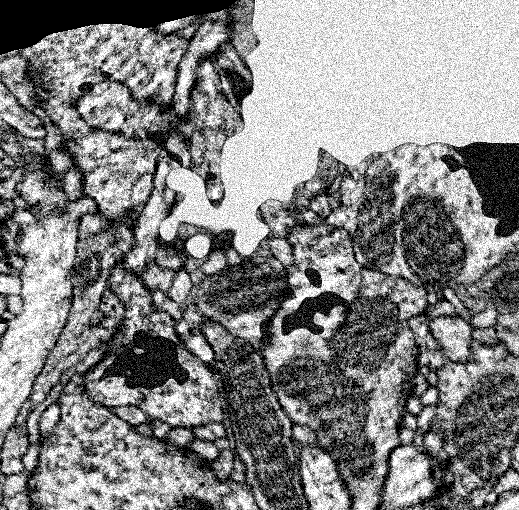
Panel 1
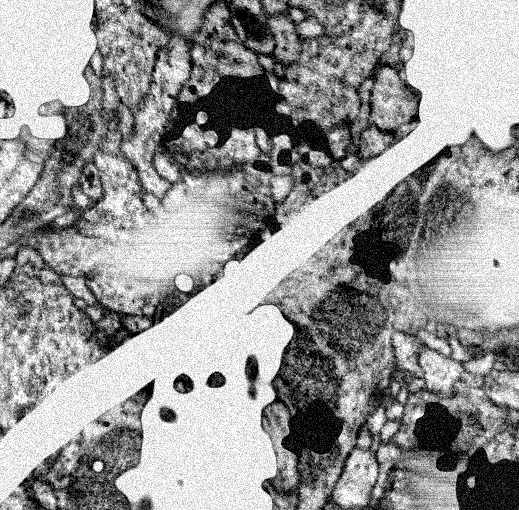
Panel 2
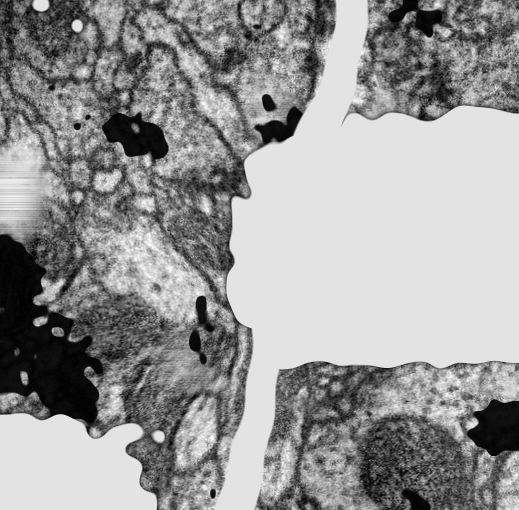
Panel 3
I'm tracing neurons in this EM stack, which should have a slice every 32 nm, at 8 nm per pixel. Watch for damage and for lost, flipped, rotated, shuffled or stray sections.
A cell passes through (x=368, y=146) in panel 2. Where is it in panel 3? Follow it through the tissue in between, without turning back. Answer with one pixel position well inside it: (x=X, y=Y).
(x=51, y=186)

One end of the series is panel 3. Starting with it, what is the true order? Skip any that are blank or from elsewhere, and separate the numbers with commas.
3, 2, 1

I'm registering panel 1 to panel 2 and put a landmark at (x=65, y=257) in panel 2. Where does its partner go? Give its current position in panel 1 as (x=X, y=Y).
(x=109, y=386)

